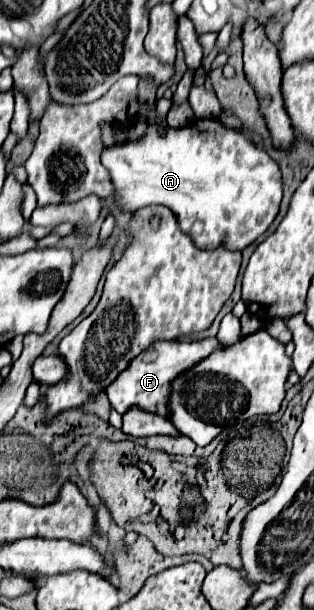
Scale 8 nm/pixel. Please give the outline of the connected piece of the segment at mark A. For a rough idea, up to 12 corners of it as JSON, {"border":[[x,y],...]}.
{"border":[[217,119],[101,161],[125,211],[169,207],[199,249],[243,251],[283,199],[277,163]]}

